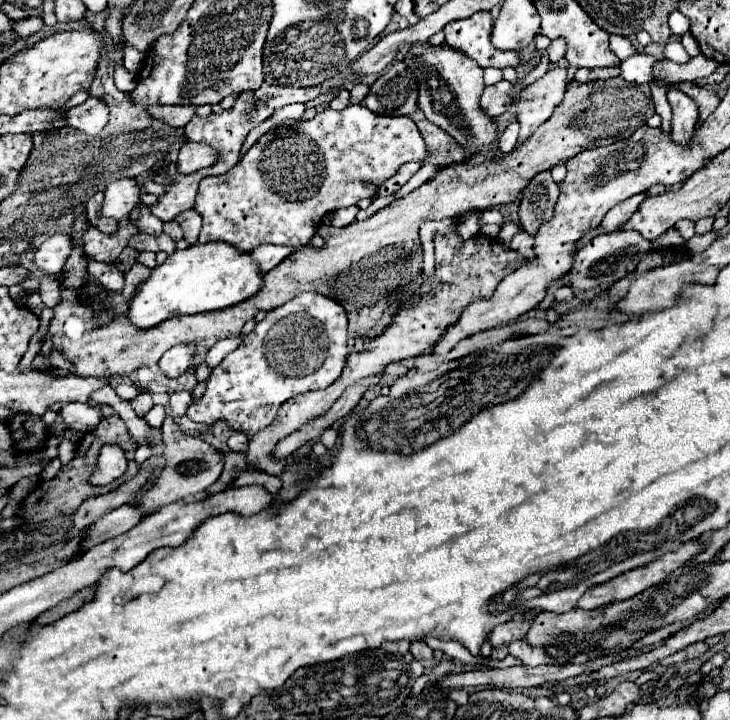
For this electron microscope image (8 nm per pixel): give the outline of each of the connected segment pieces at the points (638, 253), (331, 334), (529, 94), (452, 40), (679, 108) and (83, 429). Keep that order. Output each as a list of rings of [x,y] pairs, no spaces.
[[[616,231],[616,233],[602,233],[590,241],[590,245],[584,245],[578,249],[574,257],[572,271],[568,273],[572,287],[588,291],[588,289],[606,289],[612,287],[622,277],[628,277],[636,271],[642,257],[650,251],[652,243],[644,239],[642,235],[634,231]]]
[[[318,293],[296,295],[286,305],[282,305],[274,311],[268,311],[264,321],[256,323],[254,337],[252,337],[252,333],[246,335],[242,339],[242,343],[238,345],[238,349],[232,351],[212,371],[212,377],[208,379],[204,397],[198,403],[192,403],[188,407],[188,417],[192,421],[204,423],[208,427],[214,425],[216,421],[226,421],[230,425],[230,429],[246,431],[248,435],[252,435],[252,431],[264,429],[266,425],[270,425],[274,421],[274,415],[278,415],[278,409],[284,401],[288,401],[300,393],[326,389],[340,377],[346,357],[348,357],[346,327],[348,327],[348,319],[346,319],[344,307],[338,305],[336,301],[332,301],[330,297],[324,297]]]
[[[554,65],[540,81],[528,85],[518,95],[518,123],[520,137],[518,145],[526,141],[544,121],[550,119],[552,111],[560,105],[566,93],[566,69]]]
[[[478,11],[468,19],[452,21],[444,27],[446,43],[466,51],[468,57],[472,57],[482,69],[486,67],[518,67],[522,65],[522,59],[518,53],[512,51],[498,51],[494,49],[490,41],[492,33],[492,17],[488,11]]]
[[[670,89],[668,91],[668,101],[672,105],[672,141],[674,143],[684,143],[684,145],[690,145],[690,137],[692,137],[692,131],[698,123],[698,105],[688,97],[684,95],[682,91],[676,91],[676,89]]]
[[[70,403],[70,405],[62,405],[60,415],[70,425],[70,429],[76,429],[80,433],[88,433],[104,417],[100,405],[94,405],[94,403]]]

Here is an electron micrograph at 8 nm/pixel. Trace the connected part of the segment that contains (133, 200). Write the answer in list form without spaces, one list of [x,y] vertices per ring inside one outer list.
[[[122,177],[108,185],[104,193],[102,215],[112,219],[128,217],[138,203],[140,203],[140,183],[132,177]]]

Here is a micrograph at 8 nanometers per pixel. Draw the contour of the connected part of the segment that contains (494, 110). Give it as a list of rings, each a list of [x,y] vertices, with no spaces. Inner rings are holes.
[[[500,81],[492,87],[486,87],[482,93],[482,109],[486,111],[486,115],[490,113],[490,117],[498,117],[502,113],[508,111],[508,107],[514,101],[514,85],[508,81]]]

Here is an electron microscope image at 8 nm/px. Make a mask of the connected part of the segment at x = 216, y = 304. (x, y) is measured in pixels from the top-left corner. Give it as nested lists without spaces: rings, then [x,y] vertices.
[[[208,241],[208,243],[196,243],[184,251],[174,251],[162,265],[158,265],[146,283],[142,283],[130,303],[128,317],[134,325],[140,329],[150,329],[170,317],[176,315],[196,315],[206,311],[218,311],[232,305],[238,305],[240,301],[250,299],[254,293],[258,293],[264,285],[264,273],[258,271],[258,261],[250,257],[250,253],[238,251],[234,245],[226,241]]]

